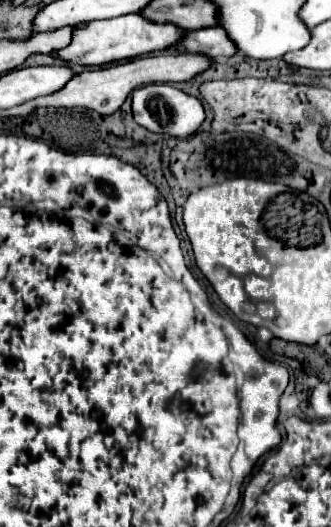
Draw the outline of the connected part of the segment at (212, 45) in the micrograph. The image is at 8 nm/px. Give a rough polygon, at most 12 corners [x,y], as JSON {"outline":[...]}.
{"outline":[[221,27],[187,31],[171,49],[211,59],[237,51]]}

